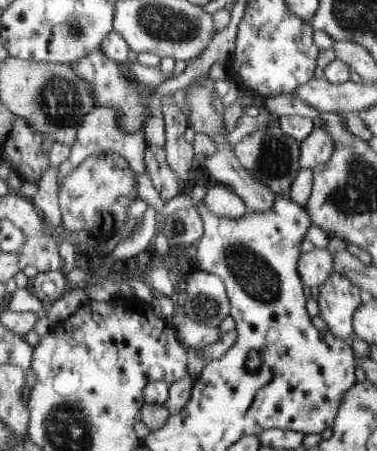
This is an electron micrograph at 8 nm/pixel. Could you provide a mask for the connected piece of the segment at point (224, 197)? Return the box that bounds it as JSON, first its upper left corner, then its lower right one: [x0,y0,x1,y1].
[203,182,250,219]

